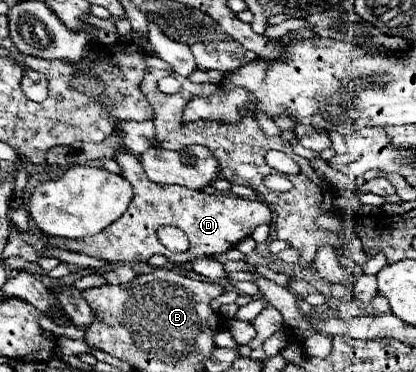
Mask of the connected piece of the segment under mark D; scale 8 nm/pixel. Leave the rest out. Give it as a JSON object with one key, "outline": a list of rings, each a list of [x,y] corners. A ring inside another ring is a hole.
{"outline":[[[121,151],[115,159],[121,167],[123,167],[123,177],[133,185],[133,191],[135,191],[135,197],[133,201],[129,203],[129,209],[125,211],[125,215],[121,219],[117,219],[115,223],[111,223],[107,229],[103,229],[101,233],[93,235],[93,237],[83,237],[83,239],[63,239],[63,237],[43,237],[51,247],[61,247],[61,249],[69,249],[69,251],[79,251],[79,253],[85,253],[85,255],[91,255],[91,257],[99,257],[99,259],[105,259],[105,261],[111,261],[111,263],[131,263],[131,261],[147,261],[151,255],[159,253],[159,255],[165,255],[171,263],[187,263],[187,261],[193,261],[197,257],[203,257],[203,255],[215,255],[215,253],[223,253],[223,251],[229,251],[233,249],[241,239],[249,237],[251,231],[261,225],[261,223],[271,223],[271,209],[267,207],[267,203],[263,201],[251,201],[251,199],[241,199],[241,197],[229,197],[229,195],[221,195],[221,193],[203,193],[203,191],[193,191],[193,189],[187,189],[187,187],[181,187],[181,185],[157,185],[153,181],[147,179],[141,163],[133,157],[133,155],[127,155],[125,151]],[[161,225],[173,225],[173,227],[179,227],[187,233],[189,237],[189,251],[187,253],[171,253],[169,249],[165,249],[161,245],[161,241],[157,239],[157,229]]]}

